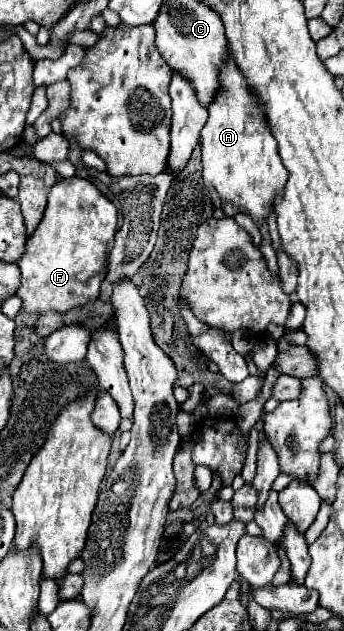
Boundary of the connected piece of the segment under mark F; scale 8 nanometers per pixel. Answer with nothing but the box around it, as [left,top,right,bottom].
[16,177,118,313]

